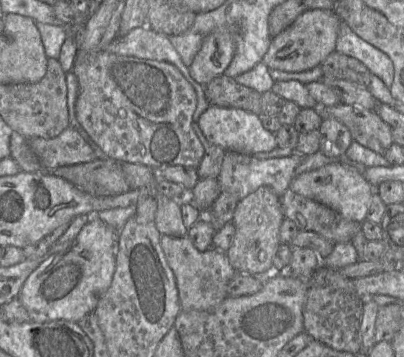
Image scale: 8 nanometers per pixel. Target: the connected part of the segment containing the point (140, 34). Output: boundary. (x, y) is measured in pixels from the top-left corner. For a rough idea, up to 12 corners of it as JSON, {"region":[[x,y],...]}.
{"region":[[148,26],[117,37],[113,53],[173,64],[196,92],[193,122],[210,106],[169,37]]}

